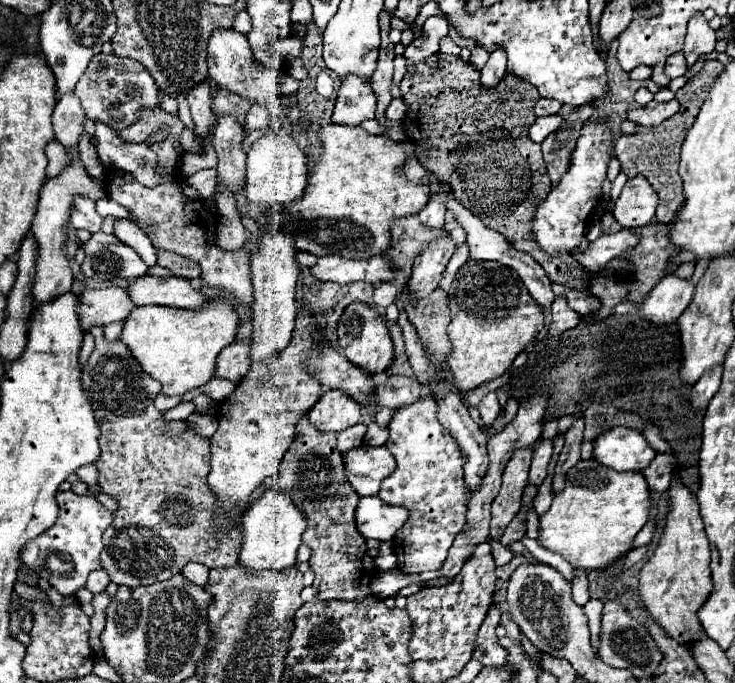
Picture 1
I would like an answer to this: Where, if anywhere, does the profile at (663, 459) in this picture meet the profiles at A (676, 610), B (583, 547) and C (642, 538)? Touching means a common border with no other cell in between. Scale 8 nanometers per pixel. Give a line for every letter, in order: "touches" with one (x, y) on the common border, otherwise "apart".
A: touches (671, 476)
B: touches (645, 482)
C: apart

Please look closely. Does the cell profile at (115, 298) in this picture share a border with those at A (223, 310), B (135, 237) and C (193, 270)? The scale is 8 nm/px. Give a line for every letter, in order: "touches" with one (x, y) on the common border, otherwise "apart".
A: touches (129, 313)
B: apart
C: apart

